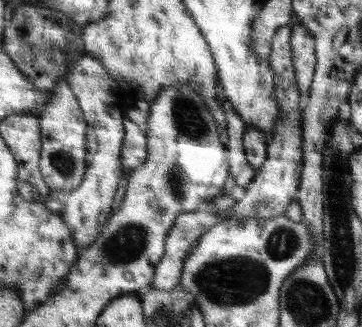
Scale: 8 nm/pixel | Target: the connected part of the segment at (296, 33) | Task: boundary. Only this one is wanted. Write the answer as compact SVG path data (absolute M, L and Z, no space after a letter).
M291 25L291 56L294 58L295 74L298 75L299 94L302 95L302 100L299 100L299 106L304 109L307 106L310 94L310 86L314 77L316 66L316 52L313 35L307 27L299 25Z

